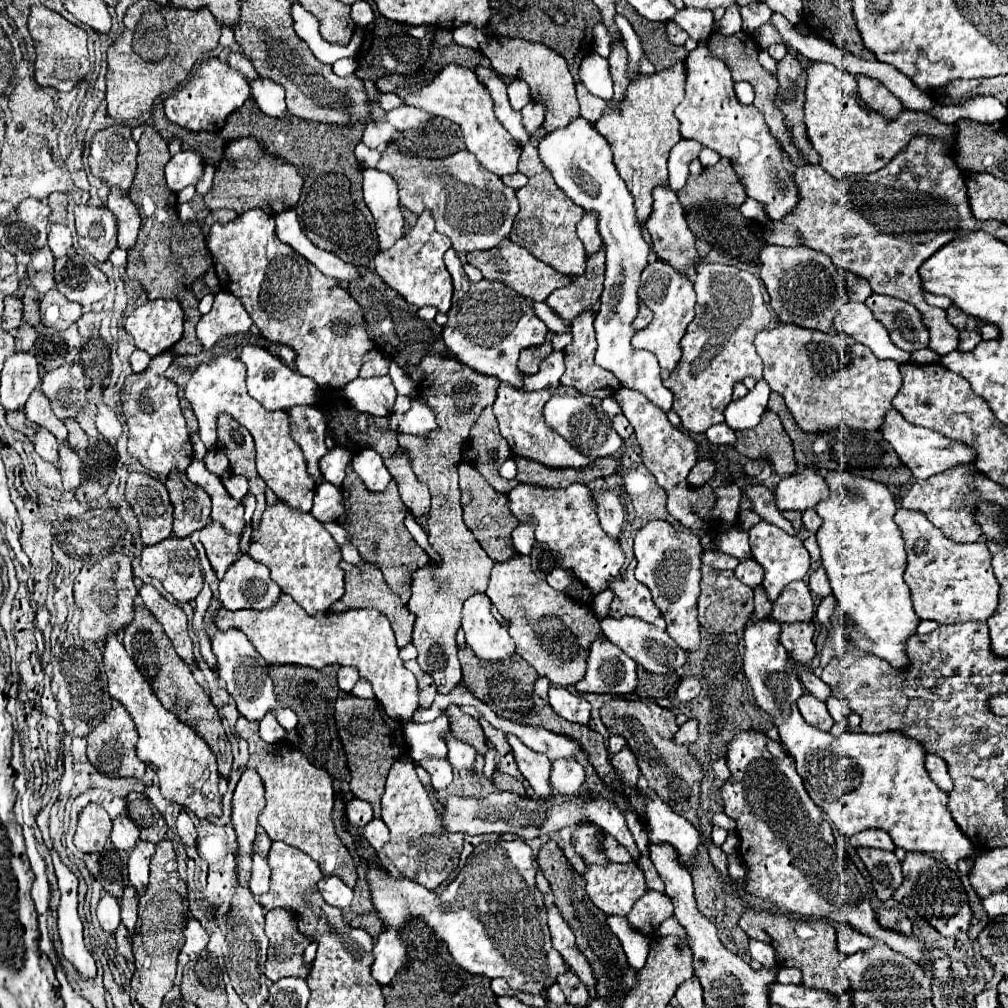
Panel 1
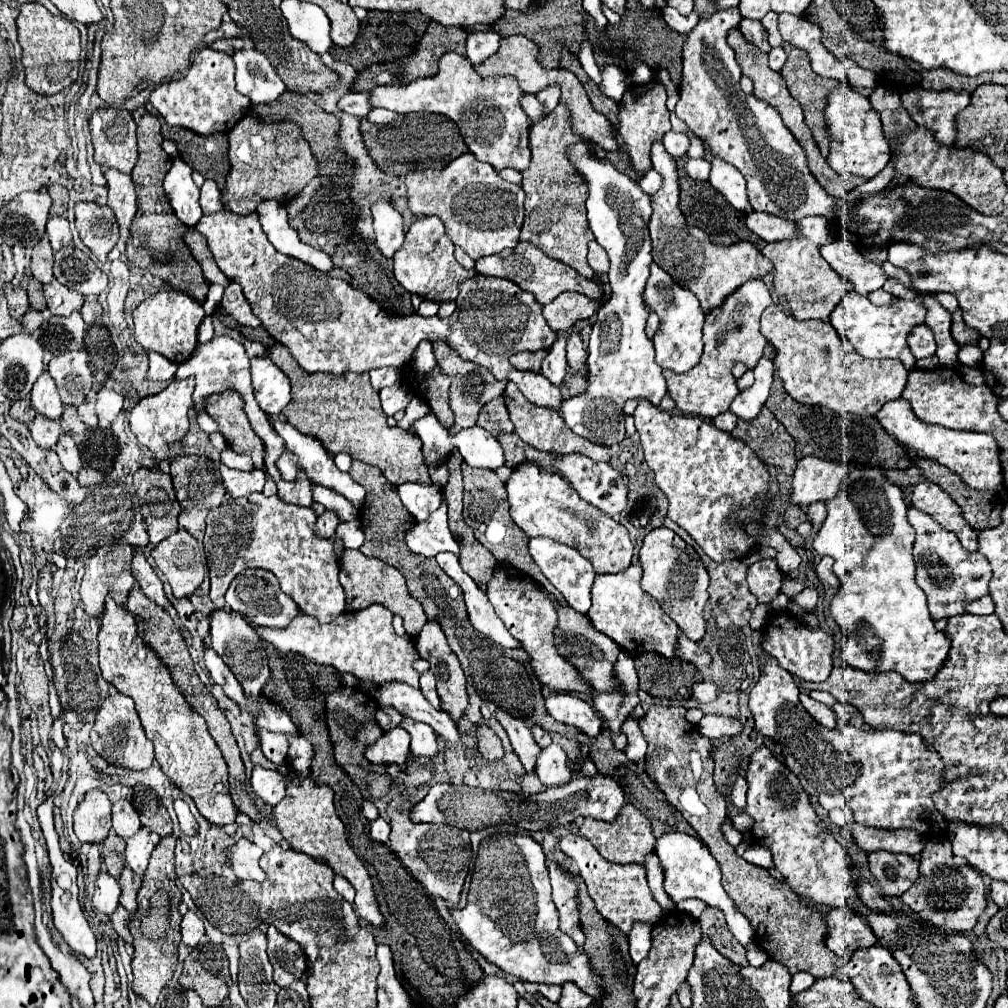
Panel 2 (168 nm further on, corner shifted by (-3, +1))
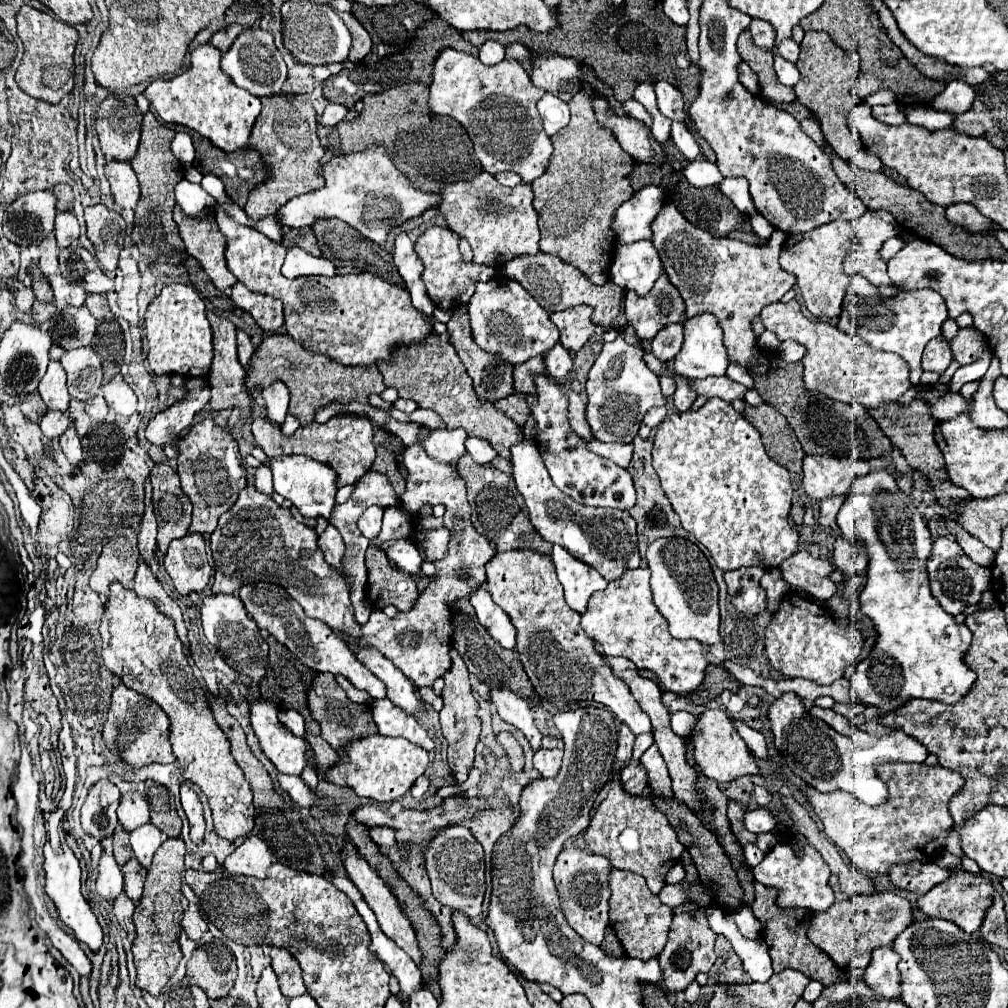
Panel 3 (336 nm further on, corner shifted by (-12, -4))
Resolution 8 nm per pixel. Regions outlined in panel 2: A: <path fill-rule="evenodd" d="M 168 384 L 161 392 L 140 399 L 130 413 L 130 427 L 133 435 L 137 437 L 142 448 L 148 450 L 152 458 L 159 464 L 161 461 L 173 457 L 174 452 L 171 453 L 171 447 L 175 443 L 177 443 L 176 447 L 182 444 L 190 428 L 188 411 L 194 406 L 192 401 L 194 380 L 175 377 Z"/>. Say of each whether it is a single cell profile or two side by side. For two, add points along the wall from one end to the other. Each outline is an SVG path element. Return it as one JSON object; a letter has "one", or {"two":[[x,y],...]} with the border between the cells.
{"A":"one"}

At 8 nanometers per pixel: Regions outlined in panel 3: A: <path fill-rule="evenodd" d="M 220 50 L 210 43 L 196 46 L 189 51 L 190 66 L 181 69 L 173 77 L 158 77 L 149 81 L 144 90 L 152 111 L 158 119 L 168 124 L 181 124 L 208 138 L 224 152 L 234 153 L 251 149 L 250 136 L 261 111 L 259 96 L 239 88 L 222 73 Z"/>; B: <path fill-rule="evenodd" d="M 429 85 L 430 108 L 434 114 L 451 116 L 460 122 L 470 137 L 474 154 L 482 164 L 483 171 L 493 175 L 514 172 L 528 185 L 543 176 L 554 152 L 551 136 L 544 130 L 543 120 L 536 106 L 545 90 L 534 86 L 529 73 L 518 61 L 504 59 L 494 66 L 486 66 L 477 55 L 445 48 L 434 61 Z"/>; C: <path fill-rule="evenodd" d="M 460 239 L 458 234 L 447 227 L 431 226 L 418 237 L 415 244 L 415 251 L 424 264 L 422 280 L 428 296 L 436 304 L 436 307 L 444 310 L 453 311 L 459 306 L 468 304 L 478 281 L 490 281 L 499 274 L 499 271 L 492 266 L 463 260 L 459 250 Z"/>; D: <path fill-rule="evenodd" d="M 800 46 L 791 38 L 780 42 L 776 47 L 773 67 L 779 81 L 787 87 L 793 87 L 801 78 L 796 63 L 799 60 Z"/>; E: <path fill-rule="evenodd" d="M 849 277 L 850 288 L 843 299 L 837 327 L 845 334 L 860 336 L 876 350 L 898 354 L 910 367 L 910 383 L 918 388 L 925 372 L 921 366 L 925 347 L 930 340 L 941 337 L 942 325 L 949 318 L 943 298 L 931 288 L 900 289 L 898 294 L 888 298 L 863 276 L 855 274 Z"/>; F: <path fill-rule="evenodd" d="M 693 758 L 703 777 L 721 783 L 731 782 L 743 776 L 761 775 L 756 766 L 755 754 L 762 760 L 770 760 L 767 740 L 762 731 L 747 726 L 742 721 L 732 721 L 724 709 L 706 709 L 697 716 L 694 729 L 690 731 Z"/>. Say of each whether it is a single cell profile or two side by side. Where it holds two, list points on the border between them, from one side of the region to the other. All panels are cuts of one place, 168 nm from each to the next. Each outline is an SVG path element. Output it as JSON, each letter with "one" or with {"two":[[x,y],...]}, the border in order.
{"A":"one","B":"one","C":"one","D":{"two":[[775,52],[785,58],[795,63]]},"E":"one","F":{"two":[[733,721],[733,727],[737,734],[753,752]]}}

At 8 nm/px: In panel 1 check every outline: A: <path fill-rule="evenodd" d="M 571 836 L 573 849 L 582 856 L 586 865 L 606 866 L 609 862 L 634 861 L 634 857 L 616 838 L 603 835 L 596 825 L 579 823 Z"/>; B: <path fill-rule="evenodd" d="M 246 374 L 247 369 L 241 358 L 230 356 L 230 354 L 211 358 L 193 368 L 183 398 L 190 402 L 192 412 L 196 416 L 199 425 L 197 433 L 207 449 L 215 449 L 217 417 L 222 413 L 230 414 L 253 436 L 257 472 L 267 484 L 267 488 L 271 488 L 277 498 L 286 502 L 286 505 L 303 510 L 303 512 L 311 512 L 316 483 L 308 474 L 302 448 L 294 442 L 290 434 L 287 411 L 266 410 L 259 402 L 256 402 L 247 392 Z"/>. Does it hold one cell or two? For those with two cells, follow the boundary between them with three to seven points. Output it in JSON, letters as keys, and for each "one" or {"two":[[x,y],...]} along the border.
{"A":{"two":[[603,835],[601,847],[603,854],[609,861]]},"B":"one"}

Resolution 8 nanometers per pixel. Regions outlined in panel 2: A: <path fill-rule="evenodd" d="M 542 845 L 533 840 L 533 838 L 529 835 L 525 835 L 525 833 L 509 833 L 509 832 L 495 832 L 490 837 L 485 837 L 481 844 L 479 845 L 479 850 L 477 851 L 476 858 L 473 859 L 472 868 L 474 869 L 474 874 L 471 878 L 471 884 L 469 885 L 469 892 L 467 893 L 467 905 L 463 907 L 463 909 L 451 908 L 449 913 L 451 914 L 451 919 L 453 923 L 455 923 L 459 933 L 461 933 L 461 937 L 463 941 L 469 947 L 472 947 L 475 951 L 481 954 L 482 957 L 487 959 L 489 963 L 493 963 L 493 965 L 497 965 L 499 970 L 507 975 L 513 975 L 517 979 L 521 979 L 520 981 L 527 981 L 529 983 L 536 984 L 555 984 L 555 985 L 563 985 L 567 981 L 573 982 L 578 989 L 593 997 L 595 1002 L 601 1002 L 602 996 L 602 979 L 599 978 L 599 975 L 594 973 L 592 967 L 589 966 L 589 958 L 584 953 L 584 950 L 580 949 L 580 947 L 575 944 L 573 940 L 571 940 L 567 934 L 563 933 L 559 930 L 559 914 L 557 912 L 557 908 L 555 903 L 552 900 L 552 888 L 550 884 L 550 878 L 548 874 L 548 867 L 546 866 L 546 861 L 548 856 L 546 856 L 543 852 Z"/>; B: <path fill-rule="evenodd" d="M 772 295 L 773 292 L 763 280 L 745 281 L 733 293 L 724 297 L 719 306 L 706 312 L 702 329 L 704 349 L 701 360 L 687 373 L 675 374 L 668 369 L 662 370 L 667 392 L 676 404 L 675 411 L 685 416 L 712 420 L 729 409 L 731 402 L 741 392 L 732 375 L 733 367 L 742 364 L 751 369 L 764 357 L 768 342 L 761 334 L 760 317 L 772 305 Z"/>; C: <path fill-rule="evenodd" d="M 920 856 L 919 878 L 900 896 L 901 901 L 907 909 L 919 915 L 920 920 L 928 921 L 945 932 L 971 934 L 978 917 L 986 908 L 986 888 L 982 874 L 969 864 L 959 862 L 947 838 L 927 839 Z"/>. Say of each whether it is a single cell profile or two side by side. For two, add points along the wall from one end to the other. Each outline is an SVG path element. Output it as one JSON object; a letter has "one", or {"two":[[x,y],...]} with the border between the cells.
{"A":"one","B":"one","C":"one"}

